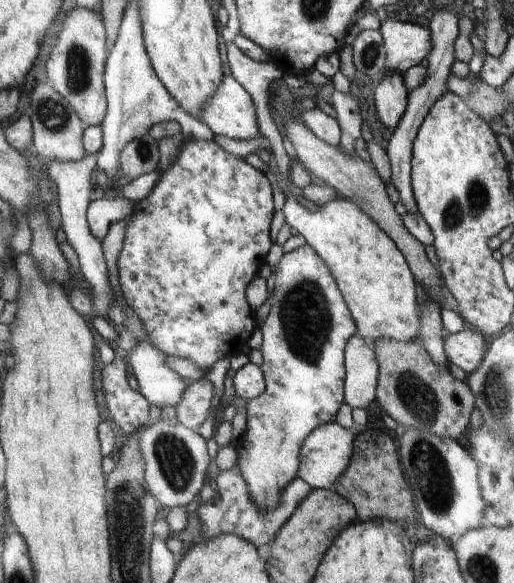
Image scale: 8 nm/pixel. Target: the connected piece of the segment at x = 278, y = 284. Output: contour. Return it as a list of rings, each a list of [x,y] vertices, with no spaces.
[[[306,244],[298,249],[296,248],[296,250],[286,251],[280,258],[281,260],[277,263],[276,276],[274,276],[274,290],[272,290],[270,314],[268,314],[268,318],[266,318],[266,321],[261,327],[264,342],[260,351],[262,351],[264,362],[262,362],[260,369],[265,381],[265,392],[261,396],[243,403],[248,416],[246,416],[246,431],[242,436],[244,439],[244,448],[238,448],[237,456],[238,465],[241,467],[244,478],[249,484],[249,489],[252,490],[251,498],[259,507],[268,510],[274,509],[277,506],[283,491],[298,477],[299,462],[302,460],[303,442],[307,439],[308,434],[311,434],[312,430],[315,430],[318,426],[334,423],[336,412],[338,412],[338,408],[340,408],[342,402],[344,402],[344,376],[347,376],[347,370],[344,370],[344,348],[347,348],[347,343],[357,334],[355,320],[352,319],[337,283],[332,277],[330,270],[326,267],[326,264],[324,264],[318,254],[316,254],[314,248]]]

